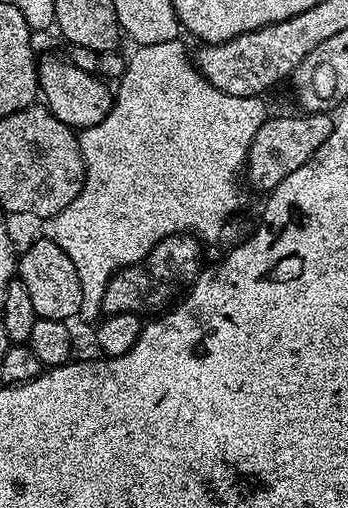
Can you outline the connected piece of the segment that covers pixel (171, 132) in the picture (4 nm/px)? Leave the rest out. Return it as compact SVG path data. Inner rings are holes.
M181 39L169 40L168 42L156 42L155 44L143 44L135 47L134 53L129 53L126 61L126 73L122 79L117 81L116 91L113 93L114 105L110 108L109 114L104 118L104 122L96 122L96 126L81 129L78 136L78 145L86 157L86 181L82 183L80 194L60 210L60 214L45 217L41 221L41 235L45 239L56 242L68 258L72 258L72 266L76 266L76 274L79 275L81 286L81 305L78 308L77 321L84 324L95 325L102 316L102 304L104 290L107 289L108 282L112 276L117 274L121 268L126 268L130 264L141 264L146 259L146 255L157 246L164 238L179 234L189 234L199 241L217 241L220 230L239 211L238 203L242 200L242 192L238 189L238 176L243 175L248 158L248 150L252 146L252 138L256 138L256 130L264 126L268 119L265 99L262 96L233 96L224 94L224 90L216 90L212 82L208 82L198 71L195 61L186 53L186 48L182 45Z

